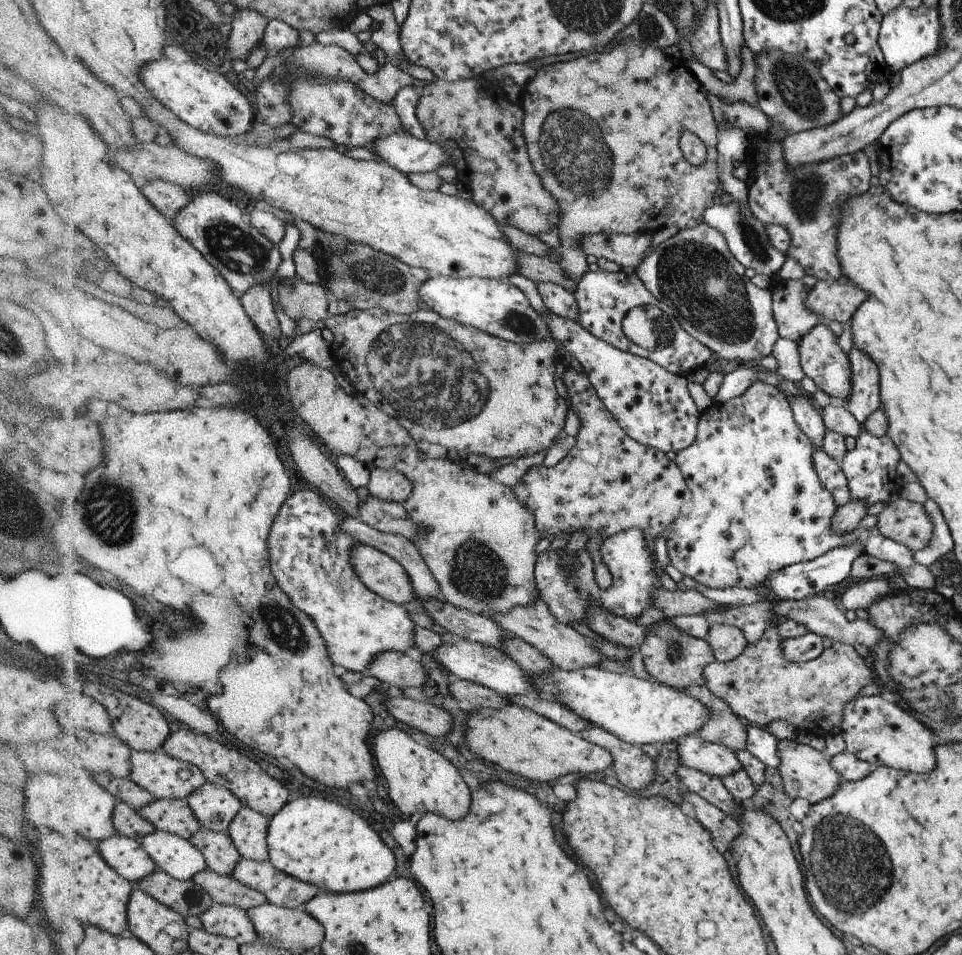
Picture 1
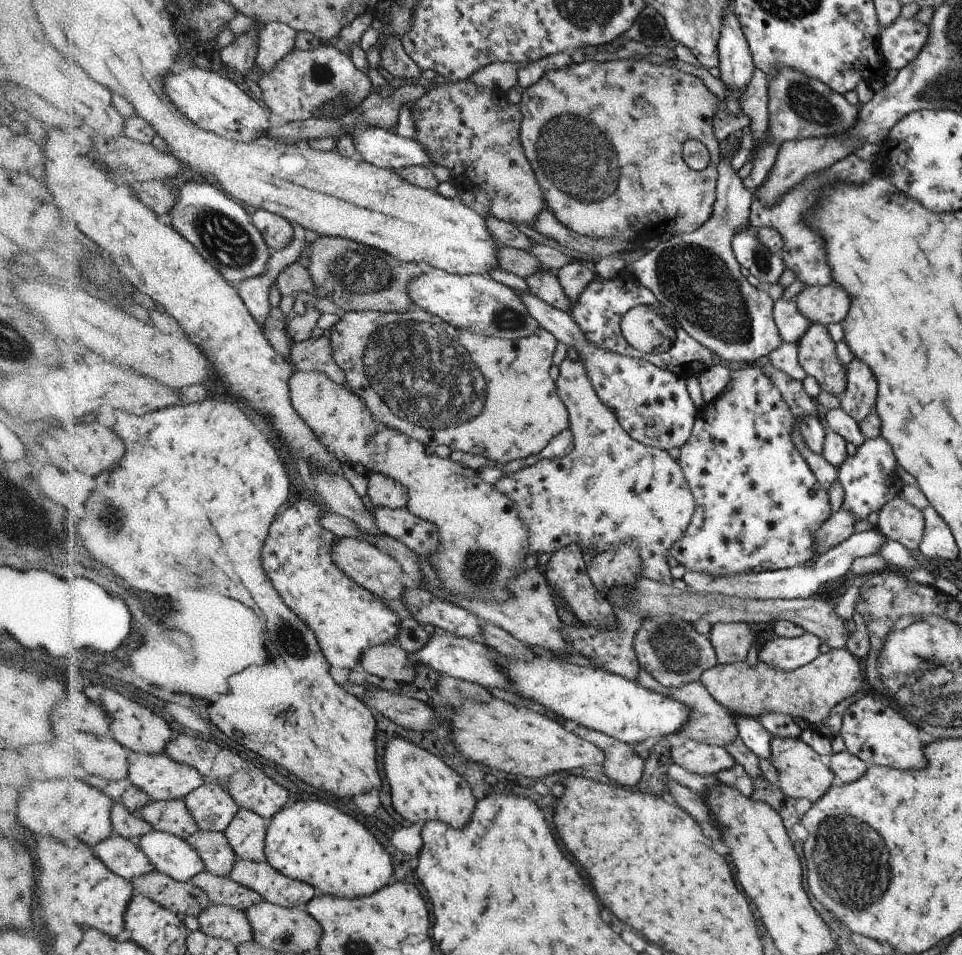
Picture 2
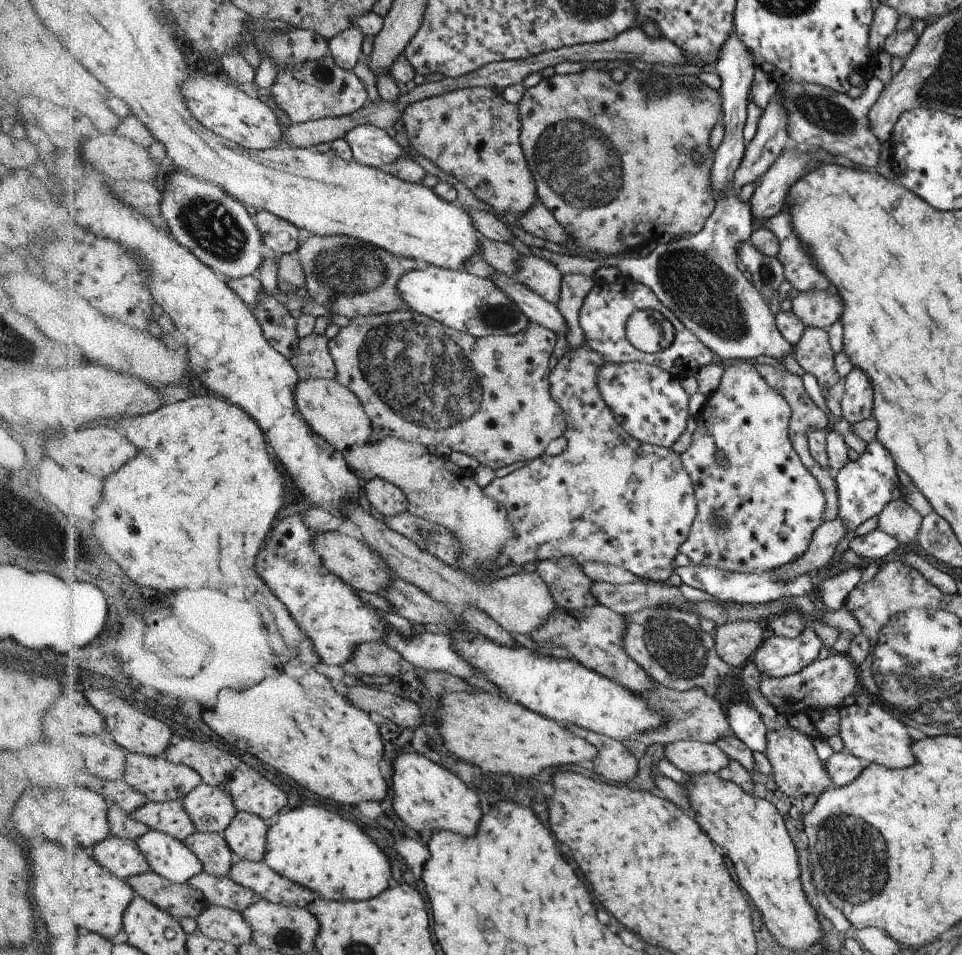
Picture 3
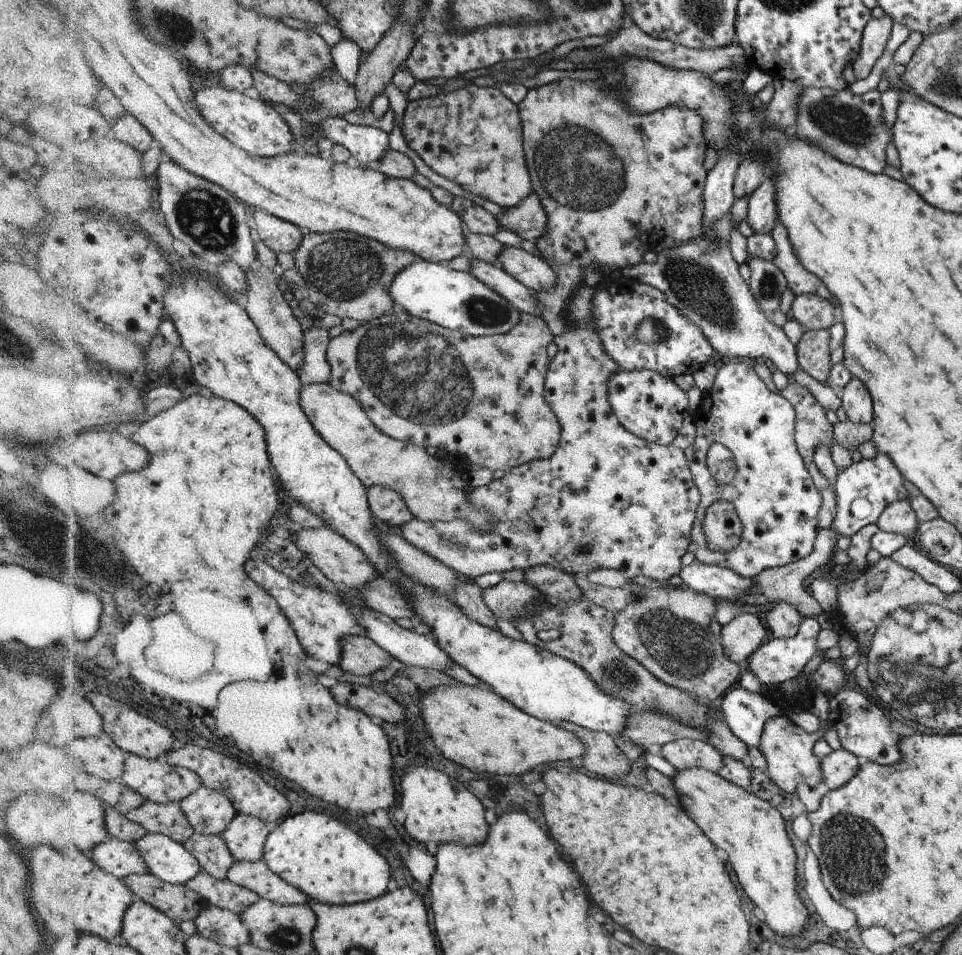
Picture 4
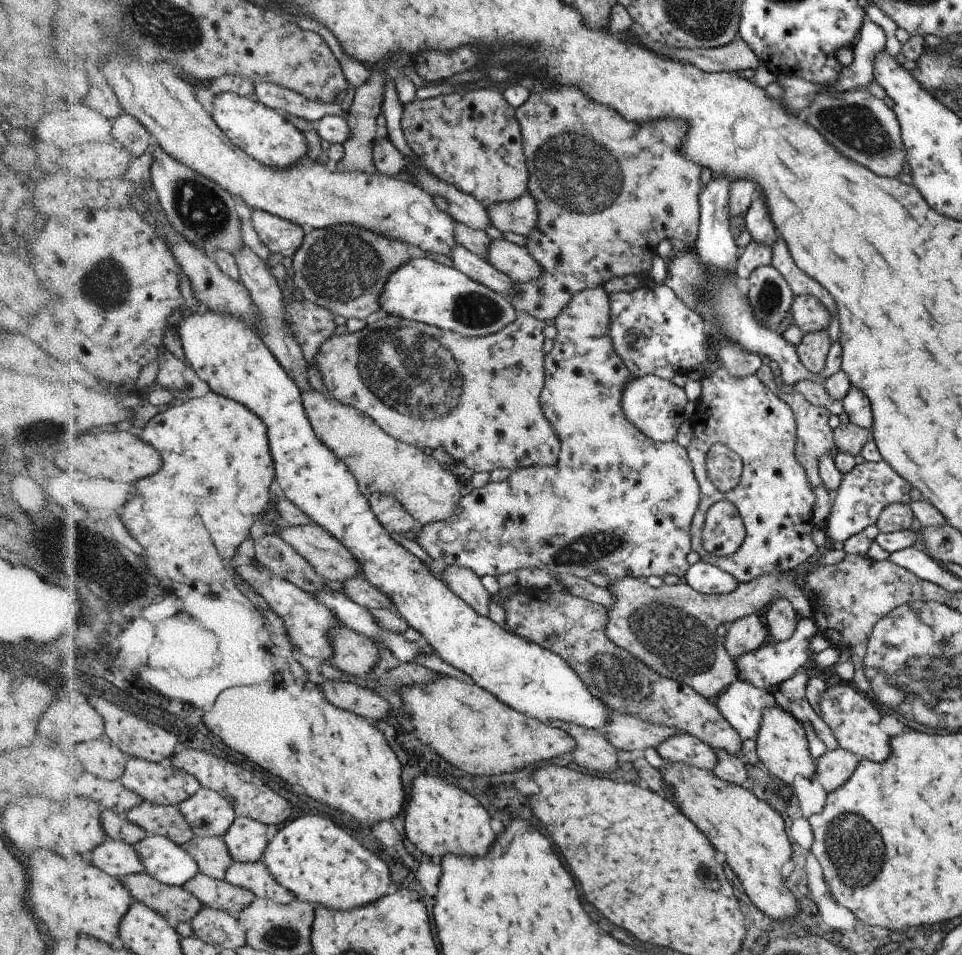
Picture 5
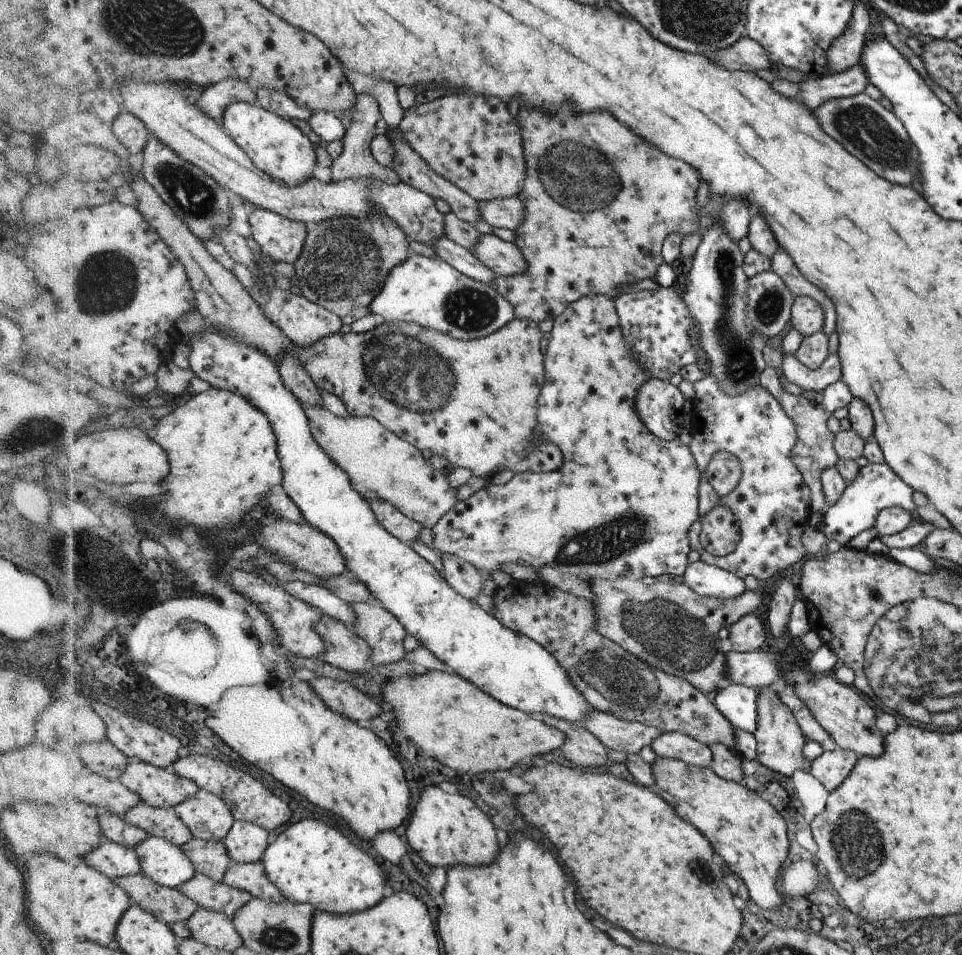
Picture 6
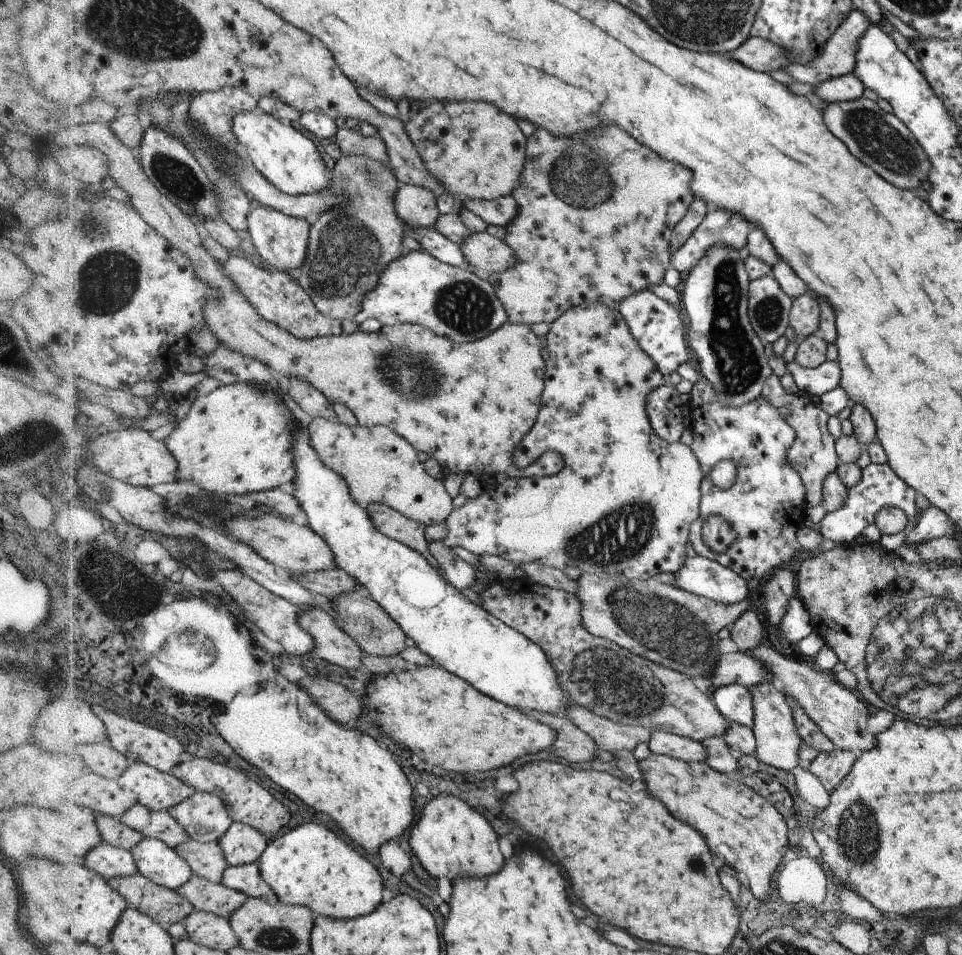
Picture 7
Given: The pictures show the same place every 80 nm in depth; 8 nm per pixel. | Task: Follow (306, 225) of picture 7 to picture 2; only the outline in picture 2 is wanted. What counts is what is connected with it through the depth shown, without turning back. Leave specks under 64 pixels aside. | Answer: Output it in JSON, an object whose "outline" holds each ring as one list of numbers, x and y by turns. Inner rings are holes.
{"outline":[[259,209,253,216,256,226,265,234,272,249,288,248,297,235,294,223,282,215,266,209]]}

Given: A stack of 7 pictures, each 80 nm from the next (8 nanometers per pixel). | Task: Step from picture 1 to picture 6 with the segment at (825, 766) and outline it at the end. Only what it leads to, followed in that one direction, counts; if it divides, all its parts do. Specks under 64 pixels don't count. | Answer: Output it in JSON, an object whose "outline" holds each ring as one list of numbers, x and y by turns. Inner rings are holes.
{"outline":[[776,688,757,689,757,725,752,733,757,742,756,760,762,766,787,777,792,777,797,770,803,769,805,758,802,755,802,747,808,740,792,710,780,700]]}

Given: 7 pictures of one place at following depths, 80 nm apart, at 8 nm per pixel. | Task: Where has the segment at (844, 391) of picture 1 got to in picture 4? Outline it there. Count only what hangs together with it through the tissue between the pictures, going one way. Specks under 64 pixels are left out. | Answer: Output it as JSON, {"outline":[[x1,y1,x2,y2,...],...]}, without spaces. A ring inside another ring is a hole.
{"outline":[[821,329,806,330,801,342,796,344,800,369,823,384,828,380,833,366,829,343,829,330]]}

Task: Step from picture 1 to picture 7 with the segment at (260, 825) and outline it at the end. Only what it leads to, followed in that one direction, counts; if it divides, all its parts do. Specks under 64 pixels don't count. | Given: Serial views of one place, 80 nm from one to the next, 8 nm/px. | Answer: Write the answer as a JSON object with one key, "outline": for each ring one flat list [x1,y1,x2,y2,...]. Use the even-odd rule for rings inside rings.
{"outline":[[235,822,220,843,231,866,240,866,258,863,271,841,261,830,246,823]]}

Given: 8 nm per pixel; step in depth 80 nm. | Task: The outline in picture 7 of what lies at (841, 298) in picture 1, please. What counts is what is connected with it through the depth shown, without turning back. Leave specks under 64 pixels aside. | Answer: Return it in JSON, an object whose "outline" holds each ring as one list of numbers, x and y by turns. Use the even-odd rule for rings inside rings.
{"outline":[[803,294,794,299,790,326,795,330,798,339,818,333,820,322,821,312,816,298,812,298,810,294]]}

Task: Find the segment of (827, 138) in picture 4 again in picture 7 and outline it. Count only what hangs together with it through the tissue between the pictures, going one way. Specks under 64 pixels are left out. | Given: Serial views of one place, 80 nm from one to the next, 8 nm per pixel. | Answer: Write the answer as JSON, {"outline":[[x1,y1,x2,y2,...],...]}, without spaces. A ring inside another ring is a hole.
{"outline":[[860,97,855,101,829,103,823,112,825,122,852,154,870,165,882,178,900,190,914,190,929,180,933,164,913,132,894,113,885,113,876,101]]}

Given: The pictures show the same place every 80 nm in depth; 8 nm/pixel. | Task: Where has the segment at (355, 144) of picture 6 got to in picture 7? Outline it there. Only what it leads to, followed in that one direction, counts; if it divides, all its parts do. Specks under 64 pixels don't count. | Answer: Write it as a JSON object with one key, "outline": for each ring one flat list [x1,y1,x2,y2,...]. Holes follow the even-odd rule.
{"outline":[[342,155,337,160,329,192,344,200,341,205,325,210,313,224,309,256,298,273,298,281,310,293,320,314,343,321,362,312,363,294,374,289,384,270,406,252,402,246,406,232,395,213,395,193,399,187,395,173,384,163,358,155]]}

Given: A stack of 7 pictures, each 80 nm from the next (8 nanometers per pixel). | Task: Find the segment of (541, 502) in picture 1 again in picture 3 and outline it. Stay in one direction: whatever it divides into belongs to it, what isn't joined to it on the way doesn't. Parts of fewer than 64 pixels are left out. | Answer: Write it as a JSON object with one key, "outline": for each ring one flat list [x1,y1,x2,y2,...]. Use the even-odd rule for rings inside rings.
{"outline":[[586,345,580,348,568,348,564,352,562,358,556,360,554,372,550,374,550,394,553,395,554,401,561,407,566,418,566,430,563,436,566,436,566,452,558,454,558,456,547,456,526,461,523,468,518,468,514,472,510,472,504,478,496,478,489,486,484,488,488,498,500,502,506,509,507,517,510,524,513,525,515,537,512,537,497,554,497,566,520,566,528,564,528,562,537,562,570,557,580,566,586,565,588,562,600,562,601,564,615,565,638,578,647,579,654,582,668,583,672,572,674,572,674,558,678,554,678,546,685,545,690,533,690,526,693,526,694,518,697,514,697,502,694,496,693,484,688,476,688,472,682,466,682,460,679,454,676,454,671,448,652,445,649,443,639,442,632,438,625,428,614,417,613,410,605,403,602,398,600,387,598,386,598,370,606,364,607,359,591,350]]}

